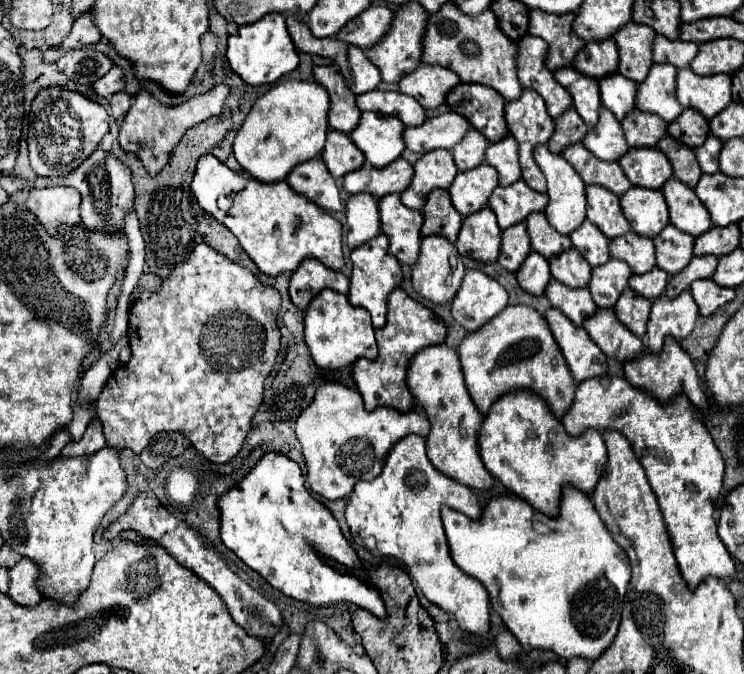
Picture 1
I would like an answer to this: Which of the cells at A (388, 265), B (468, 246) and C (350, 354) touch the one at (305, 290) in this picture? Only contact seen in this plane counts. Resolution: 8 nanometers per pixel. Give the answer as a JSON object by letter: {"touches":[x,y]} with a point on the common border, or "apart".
{"A":{"touches":[348,286]},"B":"apart","C":{"touches":[322,291]}}

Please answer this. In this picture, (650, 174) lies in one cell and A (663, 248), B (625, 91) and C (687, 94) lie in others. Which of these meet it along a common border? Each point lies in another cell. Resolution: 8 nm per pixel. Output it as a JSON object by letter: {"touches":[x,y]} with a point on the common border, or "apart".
{"A":"apart","B":"apart","C":"apart"}

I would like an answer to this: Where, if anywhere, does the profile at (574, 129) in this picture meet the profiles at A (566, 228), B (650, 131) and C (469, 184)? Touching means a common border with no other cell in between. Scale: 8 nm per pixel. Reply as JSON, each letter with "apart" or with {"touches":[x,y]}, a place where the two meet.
{"A":{"touches":[551,151]},"B":"apart","C":"apart"}

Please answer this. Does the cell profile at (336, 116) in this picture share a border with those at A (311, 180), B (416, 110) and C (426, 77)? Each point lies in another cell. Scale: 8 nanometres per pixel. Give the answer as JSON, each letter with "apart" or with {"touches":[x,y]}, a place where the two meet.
{"A":"apart","B":{"touches":[357,104]},"C":"apart"}

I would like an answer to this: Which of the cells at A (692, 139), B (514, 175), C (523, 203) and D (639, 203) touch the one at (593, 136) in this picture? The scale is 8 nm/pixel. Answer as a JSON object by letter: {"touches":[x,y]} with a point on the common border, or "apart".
{"A":"apart","B":"apart","C":"apart","D":"apart"}

